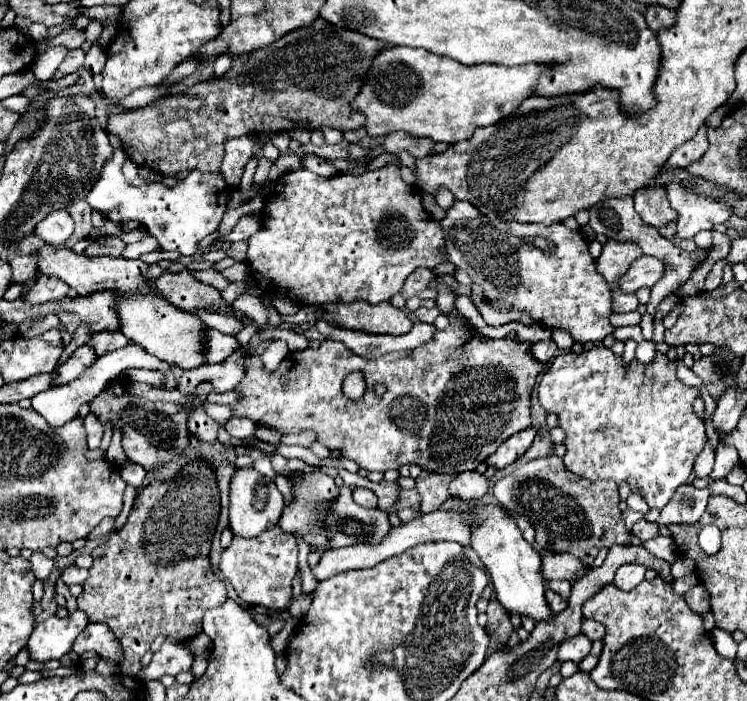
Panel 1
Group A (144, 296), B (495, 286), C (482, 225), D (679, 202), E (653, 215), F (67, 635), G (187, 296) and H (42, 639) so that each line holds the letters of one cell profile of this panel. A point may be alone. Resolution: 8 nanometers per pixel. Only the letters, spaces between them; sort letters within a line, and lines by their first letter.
A
B C
D
E
F H
G

